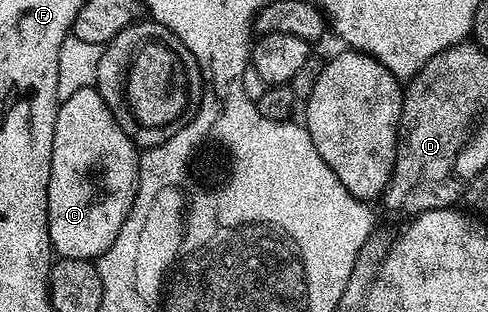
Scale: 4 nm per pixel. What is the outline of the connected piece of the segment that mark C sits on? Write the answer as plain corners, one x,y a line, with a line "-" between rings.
97,86
80,89
76,93
72,93
72,97
59,102
58,112
56,113
56,129
52,137
52,169
48,181
48,233
50,234
50,246
55,256
63,259
88,259
94,261
108,250
112,245
112,241
116,241
116,233
120,233
120,225
124,225
124,221
134,204
134,194
138,192
139,154
139,148
128,137
128,133
124,133
124,129
120,129
116,117
112,117
104,97
100,97

